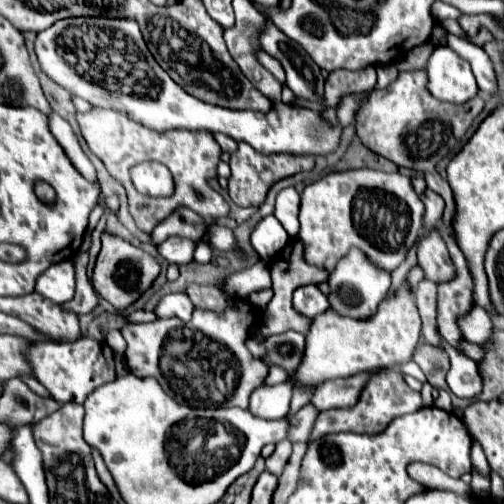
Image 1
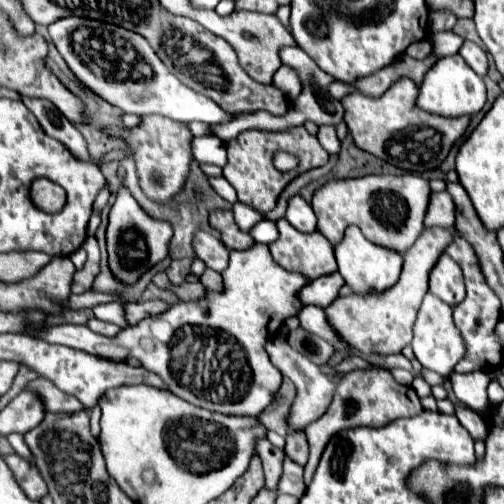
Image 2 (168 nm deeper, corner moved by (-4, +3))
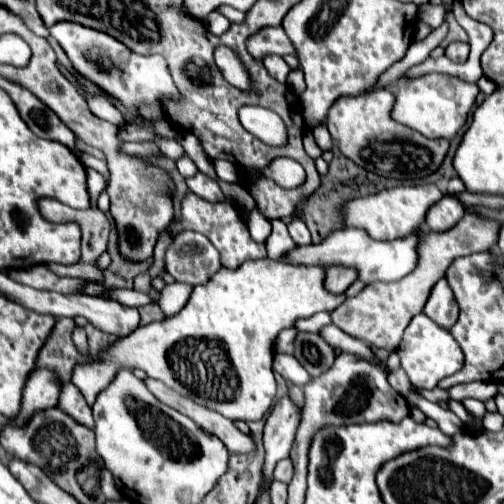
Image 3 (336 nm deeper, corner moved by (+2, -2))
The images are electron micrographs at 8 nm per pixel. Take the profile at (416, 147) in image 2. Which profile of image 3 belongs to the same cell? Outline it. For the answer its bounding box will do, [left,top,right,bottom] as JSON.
[326,89,448,181]

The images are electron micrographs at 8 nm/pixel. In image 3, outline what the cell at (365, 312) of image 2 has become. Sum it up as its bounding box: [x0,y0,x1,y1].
[332,213,500,351]

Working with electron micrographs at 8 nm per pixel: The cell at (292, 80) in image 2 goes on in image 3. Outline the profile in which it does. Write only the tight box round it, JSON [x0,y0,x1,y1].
[262,55,290,83]

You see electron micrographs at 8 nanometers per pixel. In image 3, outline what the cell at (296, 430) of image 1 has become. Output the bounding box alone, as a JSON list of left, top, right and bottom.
[274,459,294,483]

